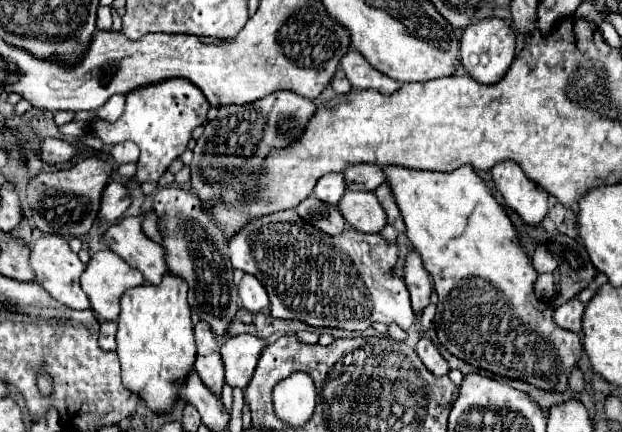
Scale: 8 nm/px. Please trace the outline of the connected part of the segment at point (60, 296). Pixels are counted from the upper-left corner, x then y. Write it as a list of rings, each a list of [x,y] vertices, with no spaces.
[[[42,235],[32,251],[30,251],[30,259],[28,259],[32,271],[34,271],[34,281],[44,287],[54,299],[58,299],[60,303],[74,307],[74,309],[86,309],[90,307],[90,301],[86,297],[86,293],[80,287],[80,275],[86,269],[86,265],[80,261],[80,257],[70,249],[68,241],[62,235]]]

